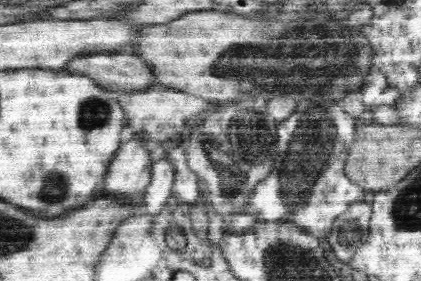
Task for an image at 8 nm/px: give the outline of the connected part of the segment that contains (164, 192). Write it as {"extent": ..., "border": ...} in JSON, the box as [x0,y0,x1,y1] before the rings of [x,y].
{"extent":[144,159,175,215],"border":[[[162,159],[152,164],[152,176],[145,191],[144,214],[156,215],[164,210],[168,198],[173,194],[173,182],[175,181],[175,168],[169,159]]]}

